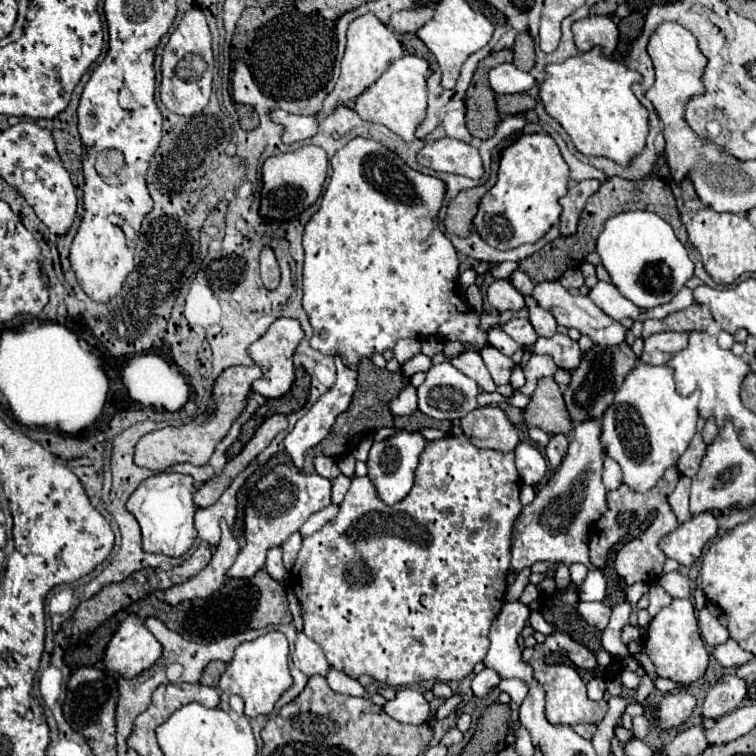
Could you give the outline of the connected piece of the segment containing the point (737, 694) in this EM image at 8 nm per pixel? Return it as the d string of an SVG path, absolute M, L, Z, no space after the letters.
M727 673L719 677L703 701L703 715L717 719L735 711L743 701L745 693L747 693L745 681L739 679L737 675Z

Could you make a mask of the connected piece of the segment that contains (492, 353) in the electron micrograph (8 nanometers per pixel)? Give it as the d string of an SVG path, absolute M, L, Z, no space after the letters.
M485 347L485 351L481 351L481 357L483 357L483 361L485 361L485 365L487 365L487 369L489 369L489 373L491 373L491 377L493 377L493 381L497 383L497 385L505 385L505 383L509 383L509 379L511 379L511 371L513 371L513 361L511 361L511 357L507 357L507 355L503 355L499 349L495 349L495 347Z

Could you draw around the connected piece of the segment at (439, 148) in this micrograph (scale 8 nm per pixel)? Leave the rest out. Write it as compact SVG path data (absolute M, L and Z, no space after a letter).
M451 137L427 143L419 151L417 161L423 167L431 167L435 171L445 173L457 173L471 179L479 179L483 175L483 161L479 151L473 145Z

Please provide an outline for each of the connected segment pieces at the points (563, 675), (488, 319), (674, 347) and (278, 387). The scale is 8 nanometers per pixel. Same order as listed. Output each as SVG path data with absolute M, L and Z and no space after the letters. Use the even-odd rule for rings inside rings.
M555 633L555 635L549 635L543 645L535 645L535 653L533 653L533 657L531 657L529 663L531 663L533 669L535 669L535 679L537 679L537 681L543 685L543 689L545 689L545 695L547 695L545 715L547 715L547 721L549 721L549 723L553 723L553 725L557 725L557 723L561 723L561 725L595 723L595 725L597 725L597 723L603 721L603 717L605 717L605 713L607 713L607 701L591 701L591 699L587 697L583 679L581 679L579 673L575 671L575 665L579 665L579 667L581 667L581 665L597 665L595 655L593 655L587 647L575 643L567 633ZM559 649L561 649L561 651L567 651L567 653L557 655ZM571 649L577 649L577 651L579 651L579 659L571 659L571 653L569 653ZM553 655L555 655L555 659L559 659L555 665L547 663L547 657L553 659Z
M523 309L523 311L517 311L517 313L513 313L513 311L503 311L503 313L487 311L487 313L481 315L481 329L489 331L493 325L505 323L505 321L509 321L509 319L513 319L513 317L527 317L527 311L525 311L525 309Z
M657 333L645 339L645 351L641 359L647 365L665 365L675 353L687 347L689 333Z
M281 317L269 327L269 331L261 339L257 339L249 347L249 355L253 357L255 365L261 367L261 371L263 371L263 377L257 383L253 383L253 391L257 391L257 393L261 393L265 397L283 397L291 389L291 385L295 381L293 355L295 355L295 349L299 345L299 341L303 339L303 335L305 333L303 333L303 329L301 329L297 319Z

